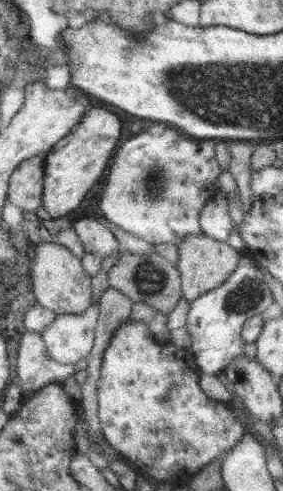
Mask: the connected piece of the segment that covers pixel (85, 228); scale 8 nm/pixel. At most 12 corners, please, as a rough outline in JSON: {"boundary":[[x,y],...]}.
{"boundary":[[95,216],[73,225],[85,252],[101,260],[121,251],[109,227]]}

